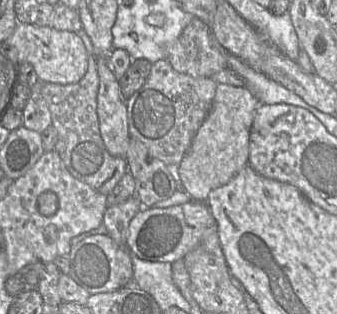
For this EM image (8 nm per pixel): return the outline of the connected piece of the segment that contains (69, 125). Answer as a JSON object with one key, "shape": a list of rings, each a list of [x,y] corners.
{"shape":[[[88,56],[86,74],[79,82],[67,85],[43,83],[41,94],[48,105],[52,125],[57,130],[59,139],[66,143],[62,158],[65,167],[73,177],[108,196],[128,169],[126,159],[112,156],[101,137],[97,115],[98,88],[97,64],[94,57]]]}

